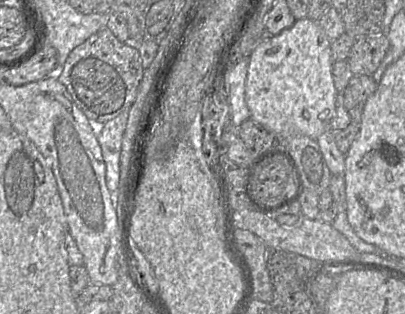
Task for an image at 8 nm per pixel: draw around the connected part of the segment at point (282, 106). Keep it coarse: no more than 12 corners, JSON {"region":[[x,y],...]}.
{"region":[[296,20],[250,55],[245,101],[279,139],[330,130],[331,42]]}

